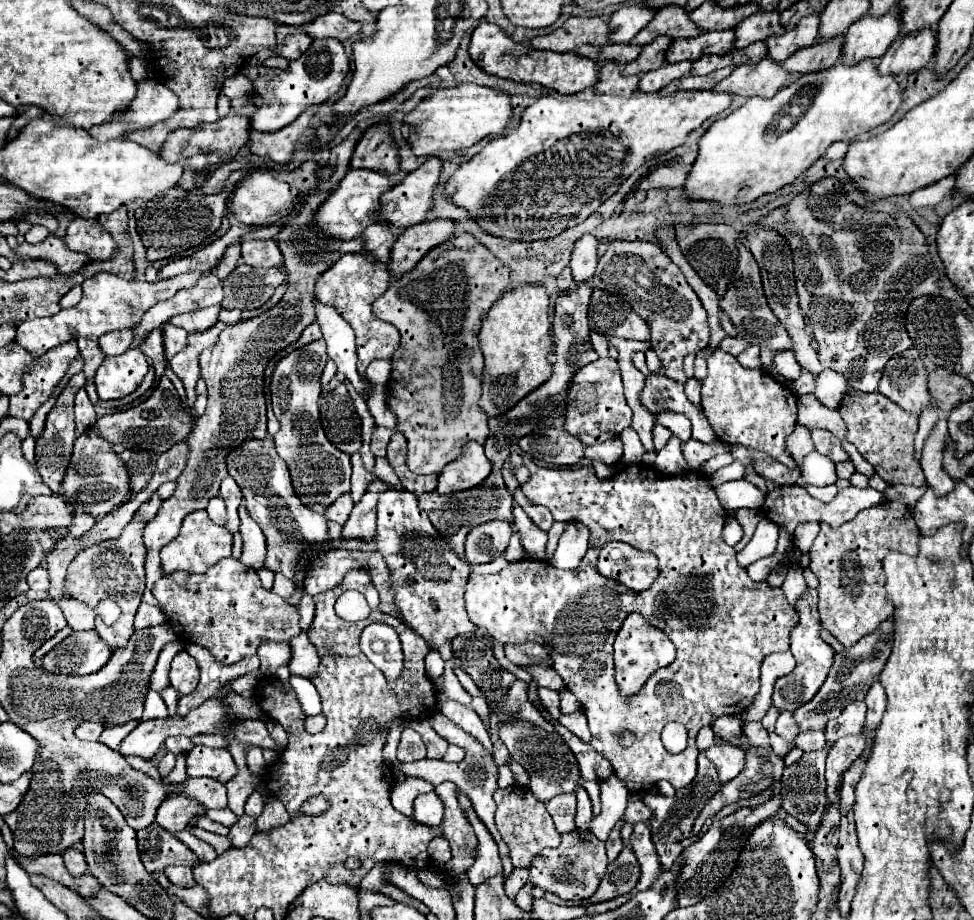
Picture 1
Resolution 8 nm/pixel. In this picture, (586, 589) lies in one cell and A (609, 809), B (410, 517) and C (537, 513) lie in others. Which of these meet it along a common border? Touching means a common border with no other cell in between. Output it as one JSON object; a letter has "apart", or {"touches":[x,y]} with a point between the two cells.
{"A":{"touches":[622,781]},"B":{"touches":[465,607]},"C":{"touches":[537,503]}}

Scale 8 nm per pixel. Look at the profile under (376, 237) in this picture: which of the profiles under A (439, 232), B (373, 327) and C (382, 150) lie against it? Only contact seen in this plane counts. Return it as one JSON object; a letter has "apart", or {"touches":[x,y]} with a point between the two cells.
{"A":{"touches":[392,247]},"B":{"touches":[375,257]},"C":"apart"}

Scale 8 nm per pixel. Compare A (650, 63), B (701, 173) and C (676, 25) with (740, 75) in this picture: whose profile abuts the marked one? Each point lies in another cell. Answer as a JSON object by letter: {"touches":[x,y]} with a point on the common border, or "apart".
{"A":"apart","B":{"touches":[774,94]},"C":"apart"}

